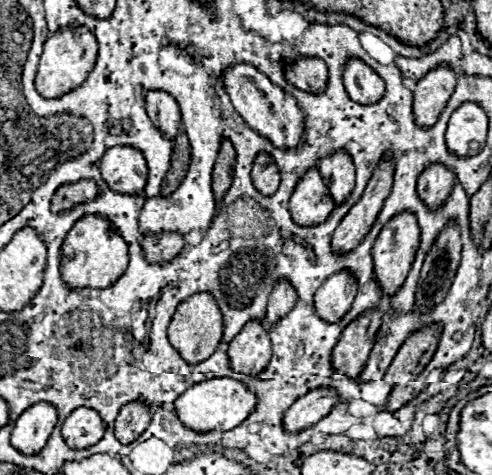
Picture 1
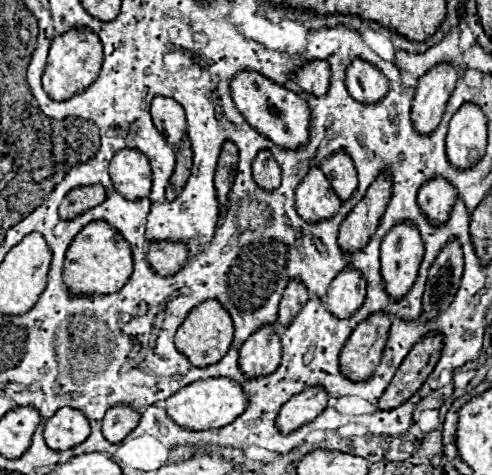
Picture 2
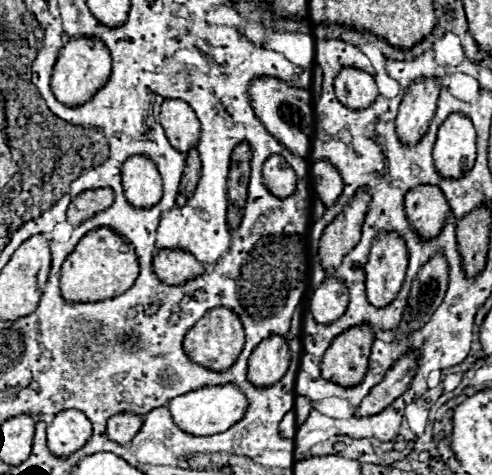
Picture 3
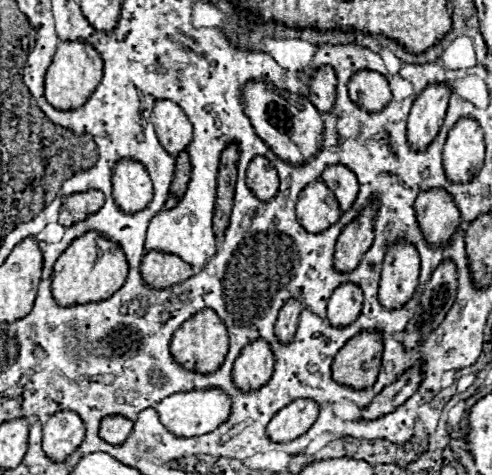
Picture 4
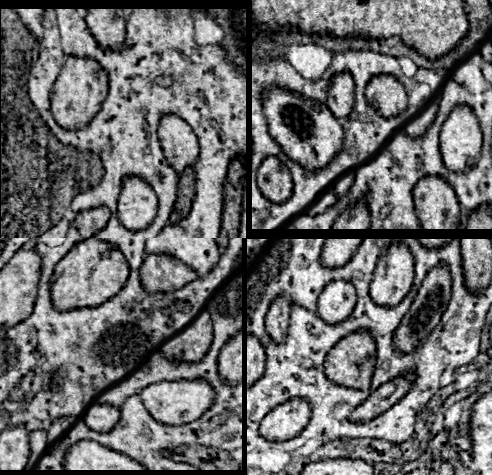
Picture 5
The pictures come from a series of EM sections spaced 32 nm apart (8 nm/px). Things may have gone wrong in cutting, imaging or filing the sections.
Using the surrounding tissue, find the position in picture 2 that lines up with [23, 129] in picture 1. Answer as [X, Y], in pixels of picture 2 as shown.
[33, 130]

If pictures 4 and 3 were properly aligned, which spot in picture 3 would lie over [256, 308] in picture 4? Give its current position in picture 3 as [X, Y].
[271, 308]

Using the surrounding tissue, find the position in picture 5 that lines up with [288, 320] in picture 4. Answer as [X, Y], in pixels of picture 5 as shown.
[279, 311]

